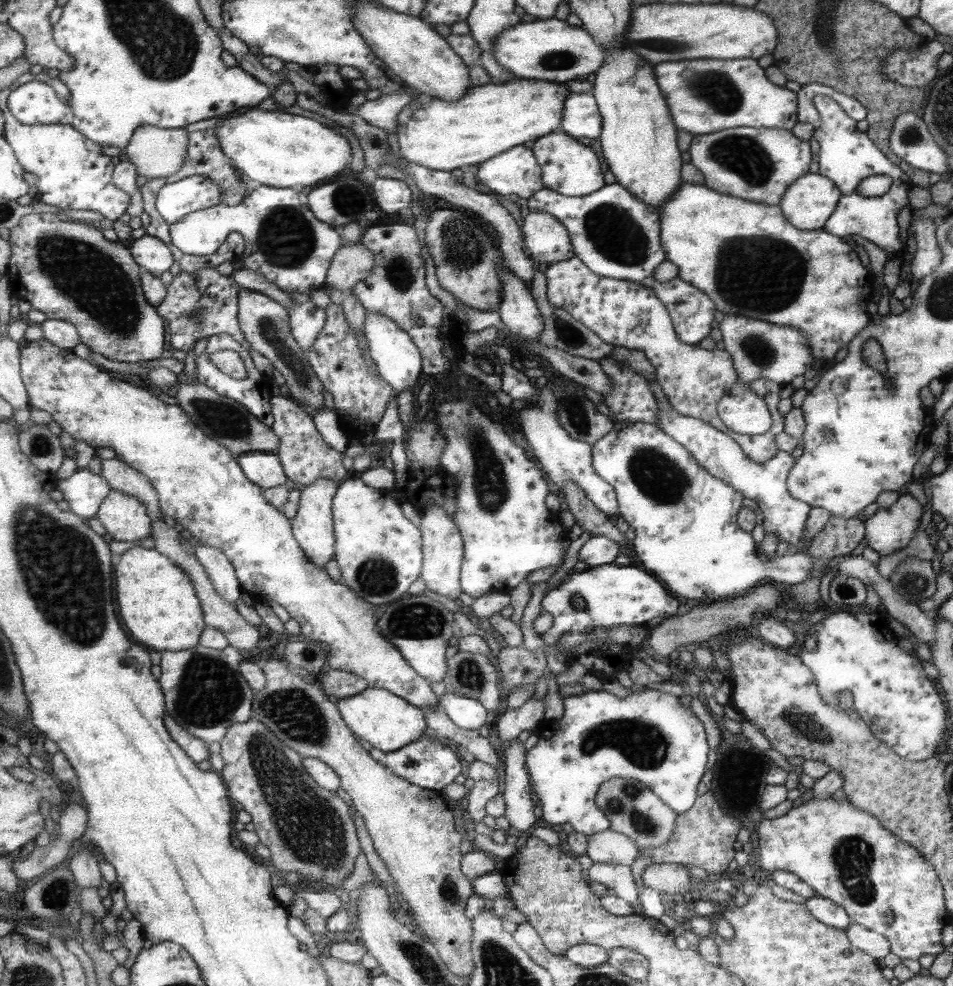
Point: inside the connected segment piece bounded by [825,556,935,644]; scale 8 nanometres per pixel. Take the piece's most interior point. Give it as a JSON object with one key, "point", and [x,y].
{"point":[920,623]}

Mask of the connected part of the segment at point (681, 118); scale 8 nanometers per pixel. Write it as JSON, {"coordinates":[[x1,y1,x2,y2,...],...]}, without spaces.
{"coordinates":[[693,60,663,62,653,68,661,94,667,100,675,126,693,136,715,134,733,128,785,128,791,130,797,120,797,96,785,86,767,80,755,60]]}

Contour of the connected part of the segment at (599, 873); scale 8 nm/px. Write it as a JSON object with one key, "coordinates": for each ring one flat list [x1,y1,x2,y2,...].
{"coordinates":[[593,864,587,872,589,880,603,884,613,896,623,898,631,906,637,902,637,888,633,884,631,866,609,866,609,864]]}

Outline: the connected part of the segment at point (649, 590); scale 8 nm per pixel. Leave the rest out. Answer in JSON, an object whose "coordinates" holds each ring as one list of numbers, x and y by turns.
{"coordinates":[[599,564,583,572,569,572,559,586,547,590,539,602,541,610,553,616,553,628,543,636,549,644,557,644,565,632,589,632,613,626,641,626,655,616,673,616,681,600,673,598,669,590,655,576,619,564]]}

